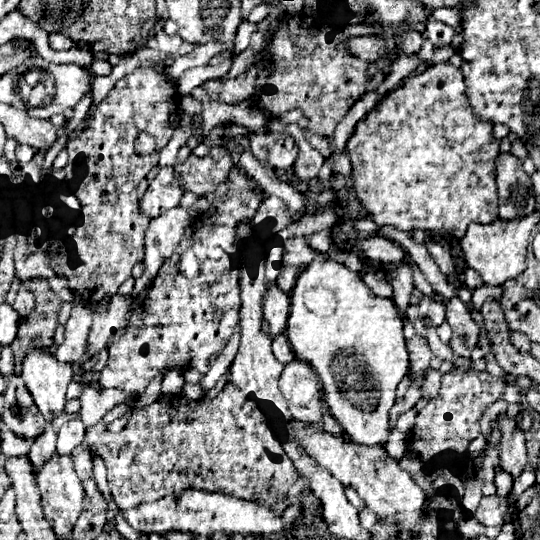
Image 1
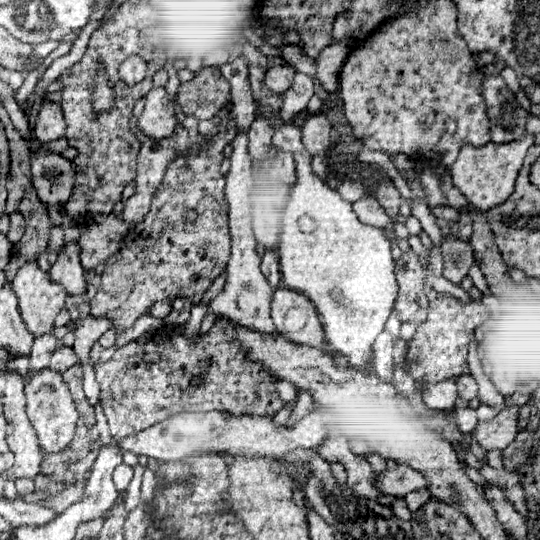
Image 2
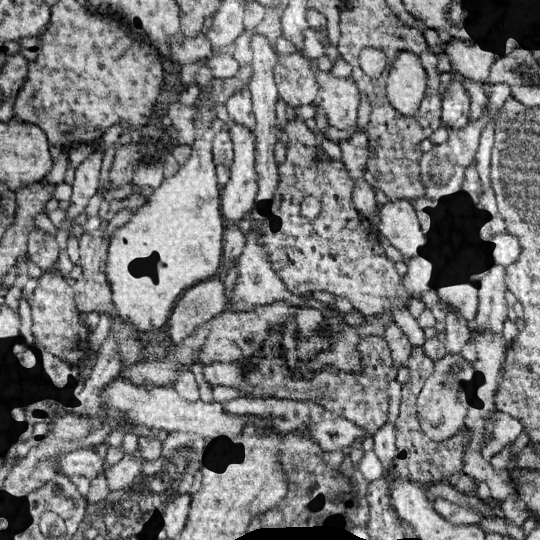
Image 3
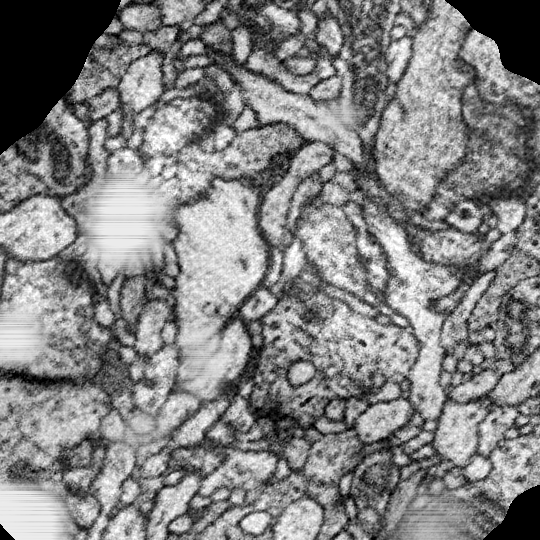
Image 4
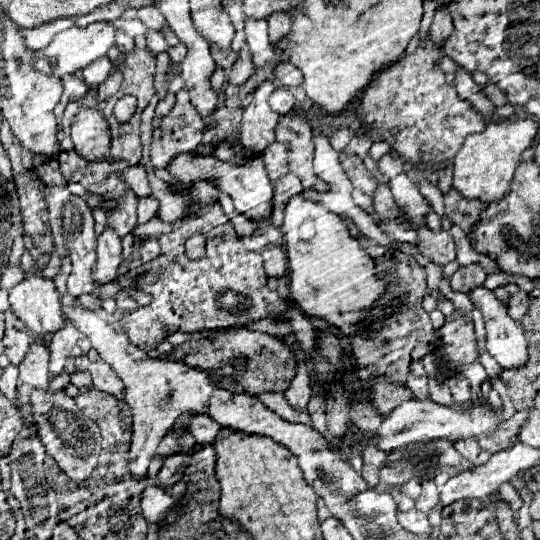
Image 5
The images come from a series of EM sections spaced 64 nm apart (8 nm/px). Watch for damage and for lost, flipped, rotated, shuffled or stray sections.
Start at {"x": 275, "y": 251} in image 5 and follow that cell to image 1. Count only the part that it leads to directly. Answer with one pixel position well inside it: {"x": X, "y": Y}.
{"x": 281, "y": 348}

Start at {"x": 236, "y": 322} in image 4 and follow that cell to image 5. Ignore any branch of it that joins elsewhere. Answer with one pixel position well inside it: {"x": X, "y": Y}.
{"x": 249, "y": 186}

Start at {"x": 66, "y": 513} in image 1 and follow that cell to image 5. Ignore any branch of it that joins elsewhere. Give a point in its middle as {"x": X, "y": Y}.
{"x": 72, "y": 440}

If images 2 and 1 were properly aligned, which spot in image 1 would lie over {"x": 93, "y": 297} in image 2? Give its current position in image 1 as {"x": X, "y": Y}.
{"x": 101, "y": 370}

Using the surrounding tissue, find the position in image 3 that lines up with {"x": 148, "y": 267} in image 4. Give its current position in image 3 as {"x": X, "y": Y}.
{"x": 126, "y": 188}

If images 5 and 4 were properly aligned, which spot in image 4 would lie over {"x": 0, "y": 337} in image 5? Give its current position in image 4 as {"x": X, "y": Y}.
{"x": 504, "y": 443}

